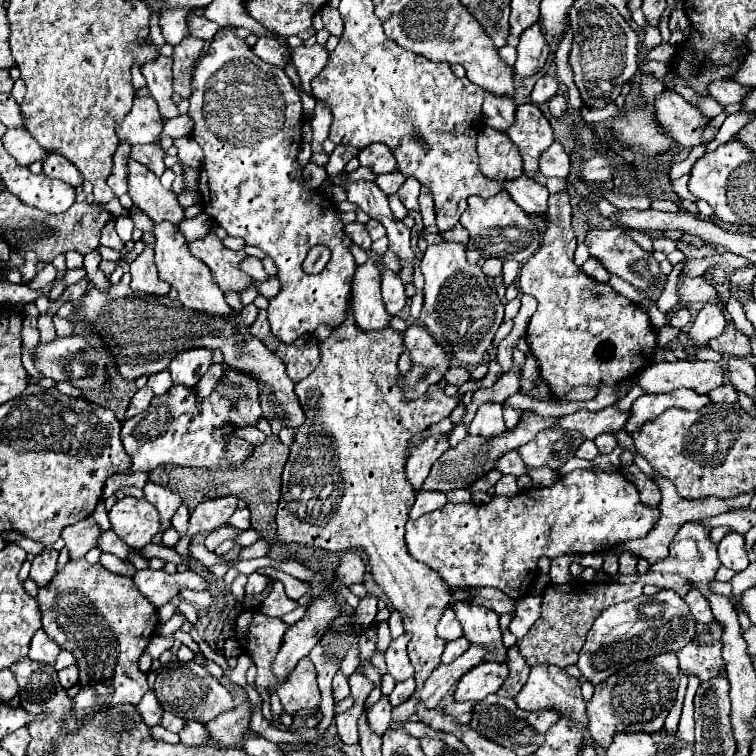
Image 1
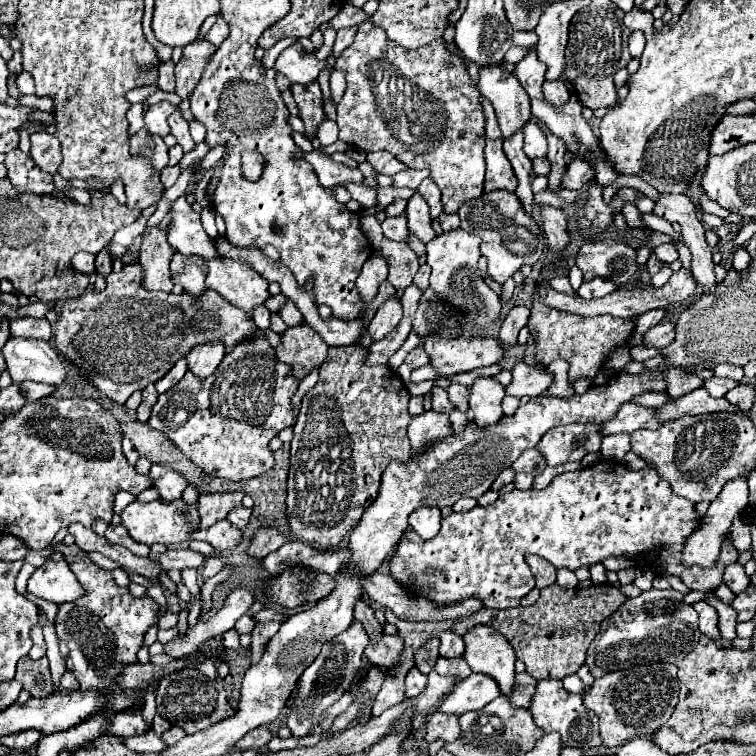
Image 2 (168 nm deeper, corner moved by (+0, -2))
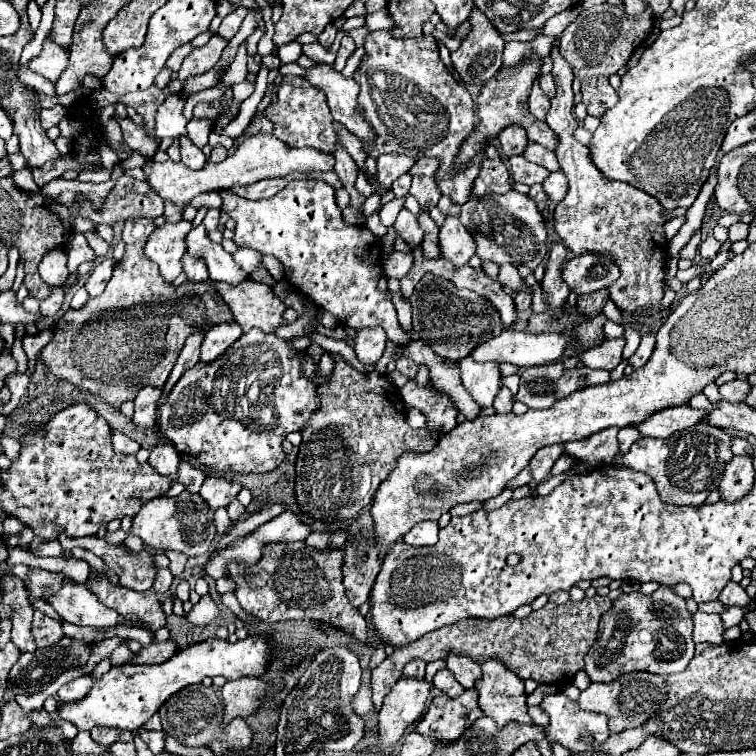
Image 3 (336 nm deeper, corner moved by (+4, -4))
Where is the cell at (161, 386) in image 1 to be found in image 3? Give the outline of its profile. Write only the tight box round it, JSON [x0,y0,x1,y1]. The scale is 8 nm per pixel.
[163,334,205,392]

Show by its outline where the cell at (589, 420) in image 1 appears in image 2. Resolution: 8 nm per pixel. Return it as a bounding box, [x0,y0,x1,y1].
[601,402,661,436]

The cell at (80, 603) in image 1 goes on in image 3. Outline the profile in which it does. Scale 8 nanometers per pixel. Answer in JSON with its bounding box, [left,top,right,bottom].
[85,572,165,630]

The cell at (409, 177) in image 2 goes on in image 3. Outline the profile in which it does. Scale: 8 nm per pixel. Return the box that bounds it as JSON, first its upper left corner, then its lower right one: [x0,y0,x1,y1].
[409,158,437,176]

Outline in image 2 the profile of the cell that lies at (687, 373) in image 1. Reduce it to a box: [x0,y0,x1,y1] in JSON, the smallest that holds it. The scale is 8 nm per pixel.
[703,378,737,398]

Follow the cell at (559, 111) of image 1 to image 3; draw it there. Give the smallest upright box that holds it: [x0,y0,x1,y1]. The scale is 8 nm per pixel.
[539,74,555,98]

